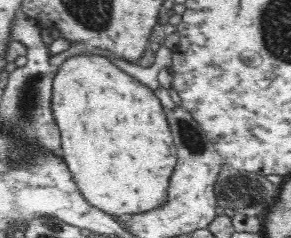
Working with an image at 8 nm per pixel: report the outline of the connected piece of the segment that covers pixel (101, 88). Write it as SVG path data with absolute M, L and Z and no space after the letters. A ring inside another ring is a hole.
M89 53L69 56L55 69L52 82L51 106L61 130L62 156L85 200L120 219L162 205L167 198L167 187L178 156L166 110L154 91L119 70L108 57Z

